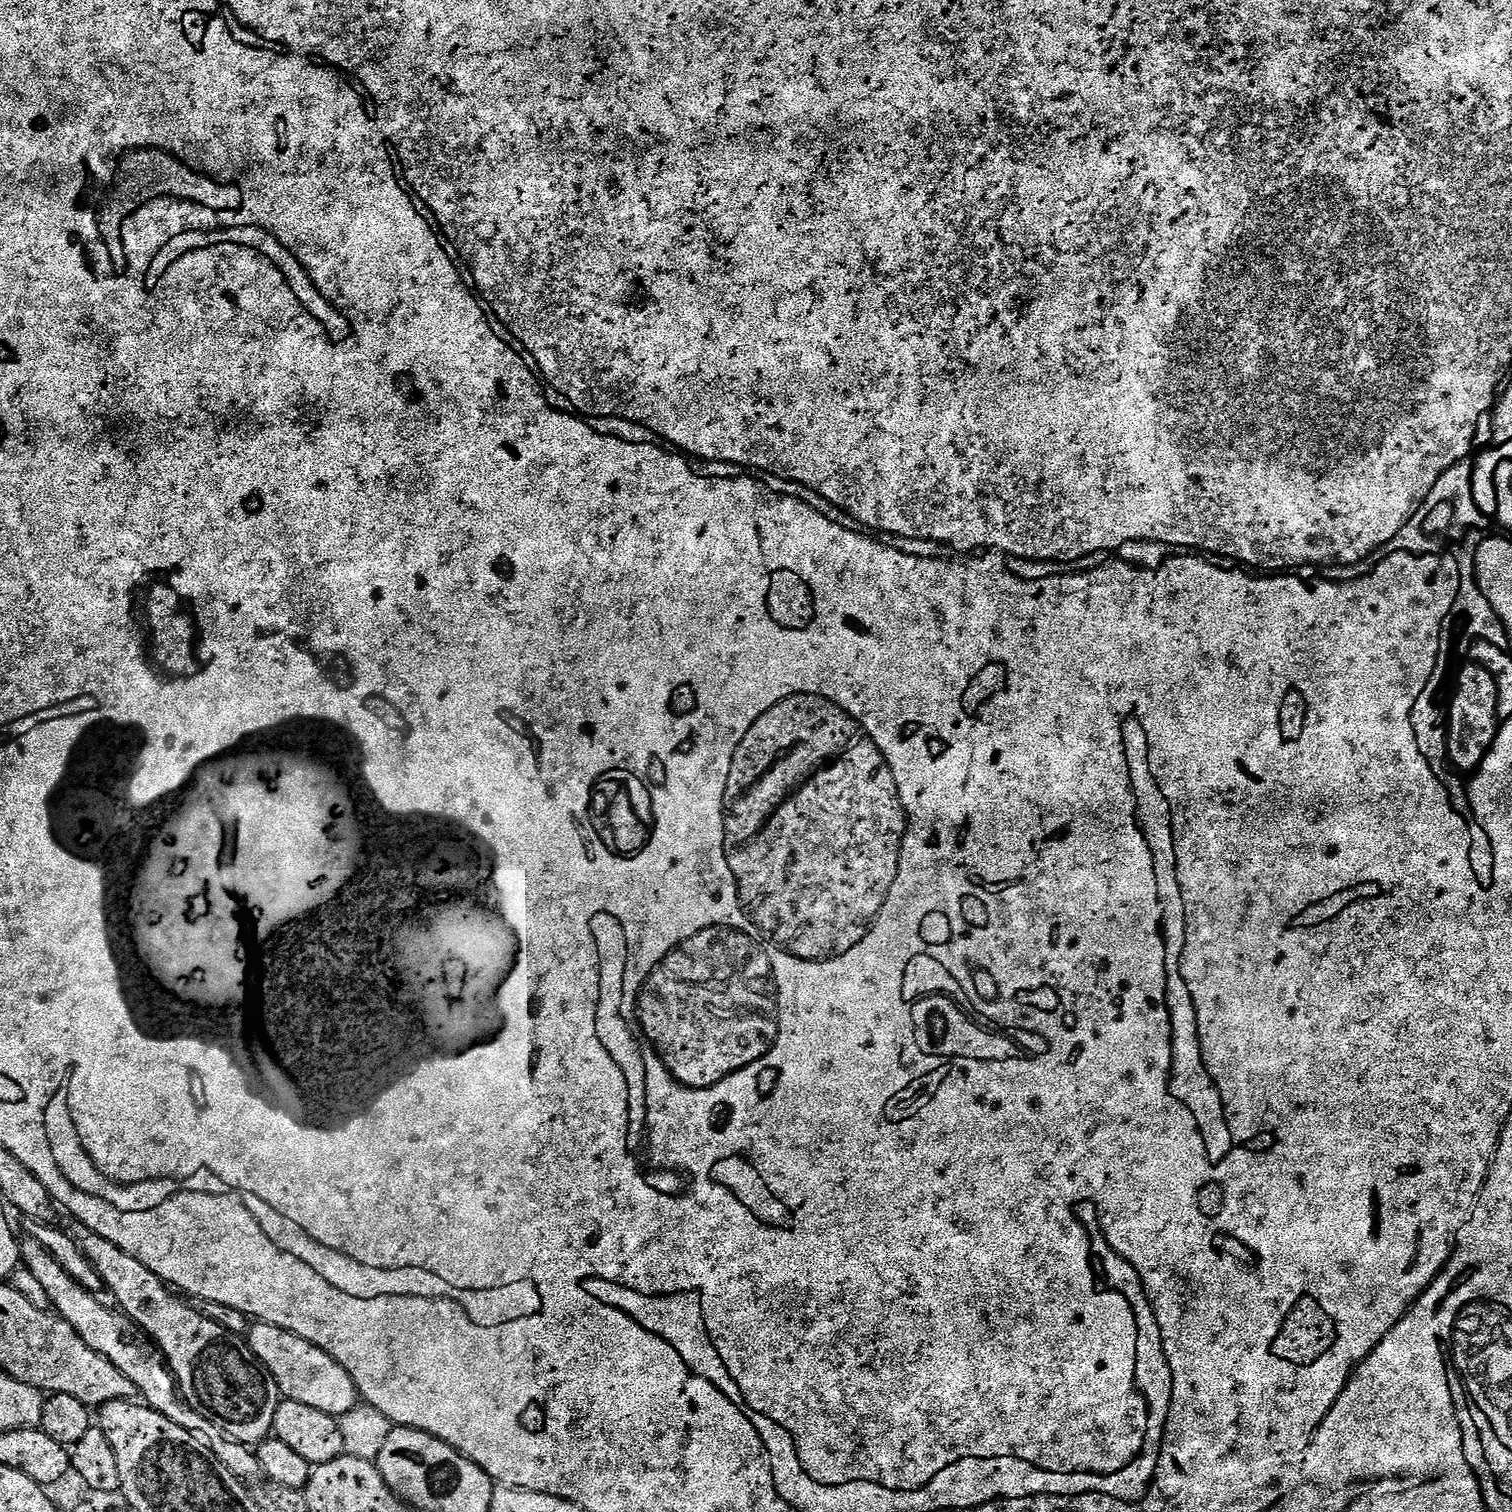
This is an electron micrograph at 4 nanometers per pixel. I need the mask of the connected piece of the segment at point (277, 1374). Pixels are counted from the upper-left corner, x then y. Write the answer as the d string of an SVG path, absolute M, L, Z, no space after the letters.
M256 1322L249 1327L246 1339L252 1353L264 1363L265 1370L271 1374L274 1382L278 1382L278 1390L283 1399L303 1402L305 1406L314 1406L314 1410L322 1410L322 1414L330 1414L337 1418L345 1416L350 1410L354 1410L356 1404L361 1403L360 1391L354 1386L354 1378L350 1378L350 1374L346 1374L346 1370L338 1366L338 1362L334 1362L330 1354L298 1338L293 1332L287 1332L273 1324Z

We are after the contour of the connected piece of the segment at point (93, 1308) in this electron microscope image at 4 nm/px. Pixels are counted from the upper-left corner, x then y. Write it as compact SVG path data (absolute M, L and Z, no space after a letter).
M28 1238L21 1243L20 1259L23 1267L28 1268L30 1274L34 1274L37 1282L46 1289L46 1298L51 1311L66 1322L70 1322L70 1326L74 1326L78 1338L82 1338L82 1342L86 1342L86 1346L90 1346L90 1350L94 1350L98 1354L102 1354L102 1358L114 1362L114 1366L118 1366L118 1370L122 1370L122 1374L126 1374L126 1378L130 1378L130 1382L135 1386L139 1399L143 1403L147 1404L149 1408L153 1408L158 1414L170 1418L170 1422L178 1422L178 1426L182 1426L182 1430L186 1430L186 1434L190 1434L190 1438L202 1442L202 1446L206 1446L206 1450L210 1450L210 1454L214 1454L214 1458L218 1458L218 1462L222 1462L222 1466L226 1466L226 1470L230 1470L230 1474L234 1474L245 1482L256 1482L261 1479L262 1473L255 1451L249 1445L230 1438L230 1434L218 1430L218 1426L214 1426L214 1422L202 1418L202 1414L198 1414L189 1404L184 1403L175 1381L172 1379L172 1373L168 1370L168 1363L164 1361L163 1354L129 1316L125 1316L111 1303L103 1304L100 1301L101 1297L90 1291L89 1288L78 1286L78 1282L74 1282L74 1278L70 1278L70 1274L66 1274L66 1270L62 1270L62 1266L58 1266L58 1262L54 1262L50 1253L42 1246L38 1246L36 1240Z

